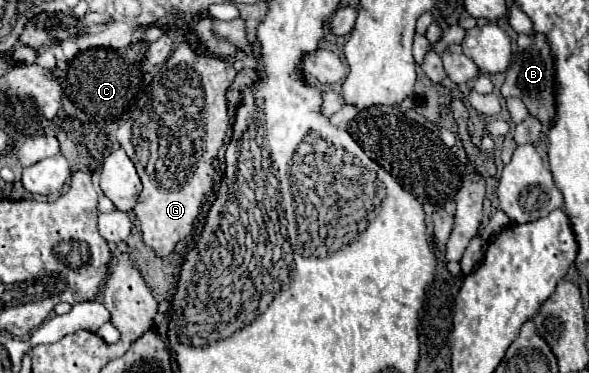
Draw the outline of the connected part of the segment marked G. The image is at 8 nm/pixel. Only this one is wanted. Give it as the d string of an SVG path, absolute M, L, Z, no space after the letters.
M182 42L166 60L164 68L152 78L148 86L146 102L118 128L116 138L128 158L134 162L144 190L138 196L134 216L138 218L144 242L160 256L168 256L178 240L192 234L194 222L202 214L208 200L212 200L214 188L214 168L212 160L218 156L220 148L228 142L232 134L232 124L226 108L226 88L234 80L236 70L224 58L214 58L208 54L198 54L196 48Z

